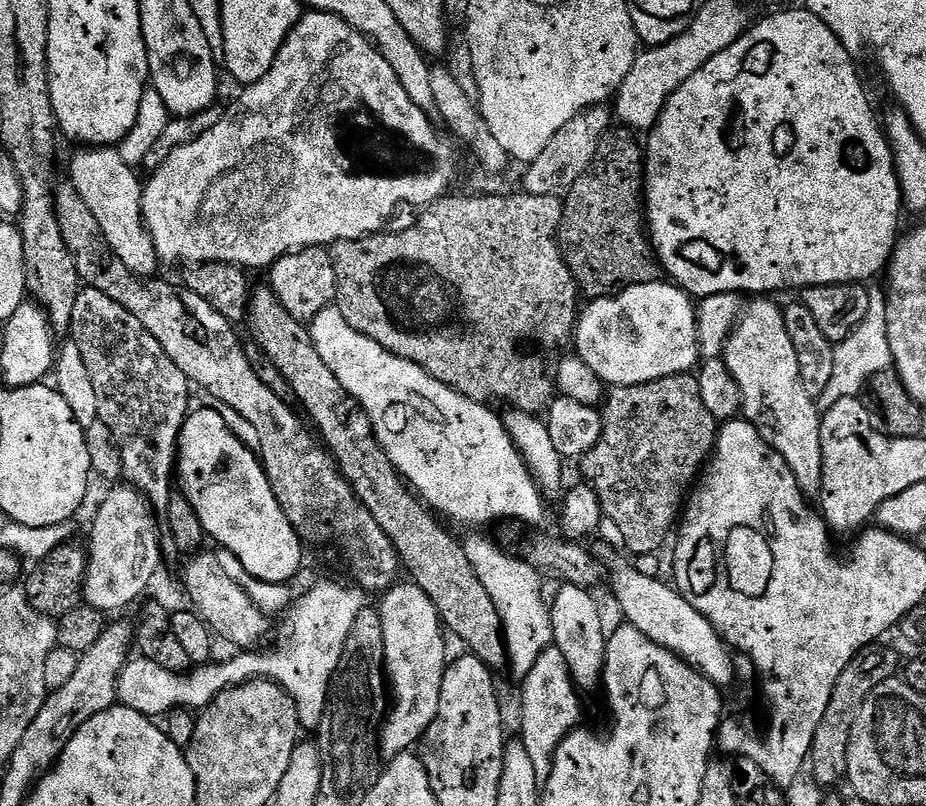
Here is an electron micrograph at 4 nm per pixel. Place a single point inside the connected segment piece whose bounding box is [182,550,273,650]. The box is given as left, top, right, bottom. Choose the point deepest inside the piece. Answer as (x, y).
(222, 604)

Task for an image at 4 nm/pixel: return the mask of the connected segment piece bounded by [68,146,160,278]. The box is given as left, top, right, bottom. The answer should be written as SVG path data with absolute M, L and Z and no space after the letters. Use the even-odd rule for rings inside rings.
M84 146L70 162L69 183L95 216L104 242L112 255L133 275L141 278L155 277L160 259L156 244L144 226L141 198L143 181L133 167L127 165L121 151L114 146Z

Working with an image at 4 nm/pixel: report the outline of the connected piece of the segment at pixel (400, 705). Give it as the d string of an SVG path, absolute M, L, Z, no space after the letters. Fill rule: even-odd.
M415 582L400 583L393 583L379 597L378 603L384 639L384 674L390 693L390 707L381 723L378 743L392 756L415 747L436 720L442 698L442 680L450 663L448 648L444 645L446 629L434 602L430 602Z

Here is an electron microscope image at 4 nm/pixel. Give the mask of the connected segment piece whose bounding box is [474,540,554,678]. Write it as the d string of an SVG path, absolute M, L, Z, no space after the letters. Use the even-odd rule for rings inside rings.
M488 540L477 542L474 567L482 586L486 586L486 592L490 594L498 610L500 623L504 626L510 669L518 678L525 678L538 662L539 656L554 644L552 614L549 605L546 602L544 605L544 592L540 589L541 573L531 568L519 555L511 556Z

